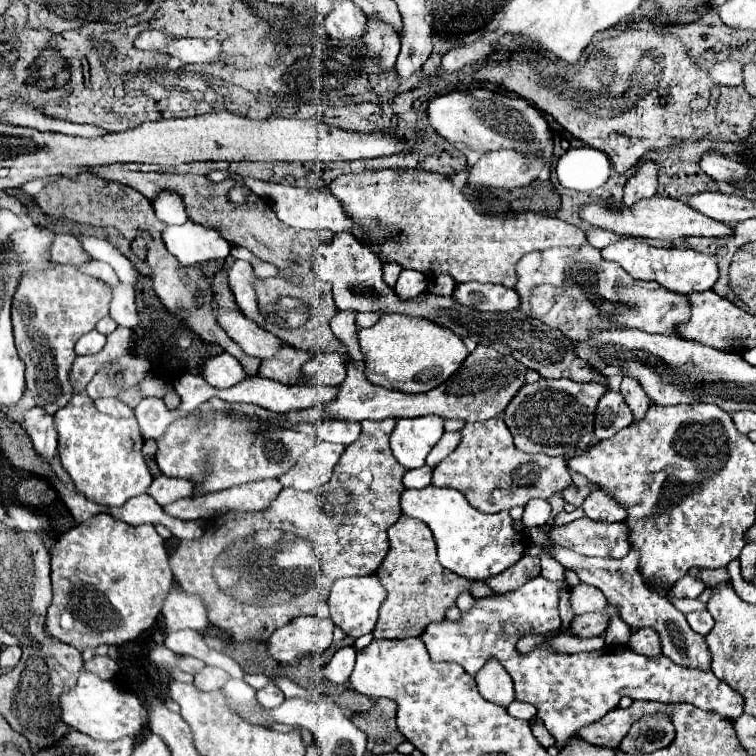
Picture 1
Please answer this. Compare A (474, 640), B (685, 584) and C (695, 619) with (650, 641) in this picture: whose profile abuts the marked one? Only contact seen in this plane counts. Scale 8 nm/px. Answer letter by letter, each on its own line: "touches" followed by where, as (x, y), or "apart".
A: touches (642, 653)
B: apart
C: apart

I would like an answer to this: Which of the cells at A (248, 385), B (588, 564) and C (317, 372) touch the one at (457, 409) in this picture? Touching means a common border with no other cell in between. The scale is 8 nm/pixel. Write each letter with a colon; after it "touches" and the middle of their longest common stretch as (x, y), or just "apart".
A: touches (316, 405)
B: apart
C: touches (345, 372)

